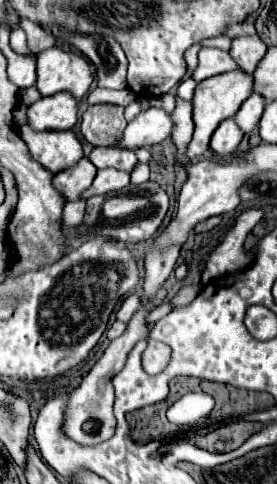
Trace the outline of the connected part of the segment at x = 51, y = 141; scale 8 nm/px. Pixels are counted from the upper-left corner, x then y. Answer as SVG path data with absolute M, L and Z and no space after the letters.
M30 125L20 127L20 137L28 145L30 153L38 163L48 171L58 173L72 167L78 159L84 157L82 143L76 133L70 131L34 131Z

